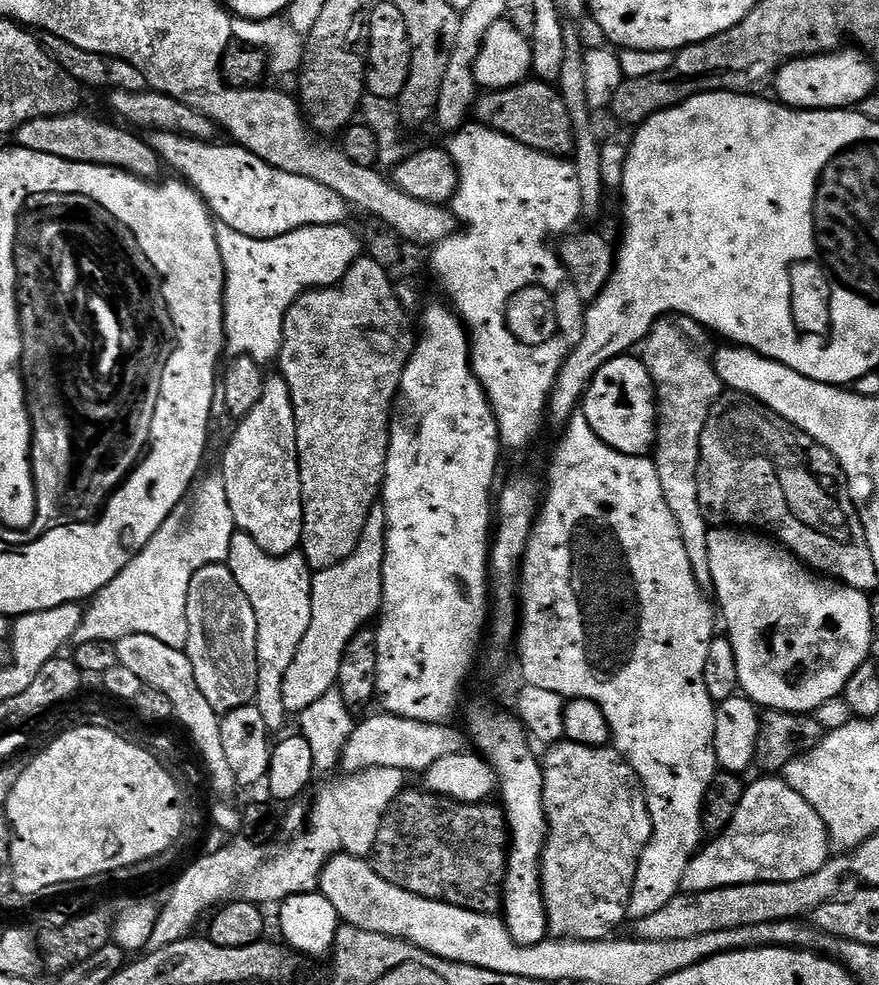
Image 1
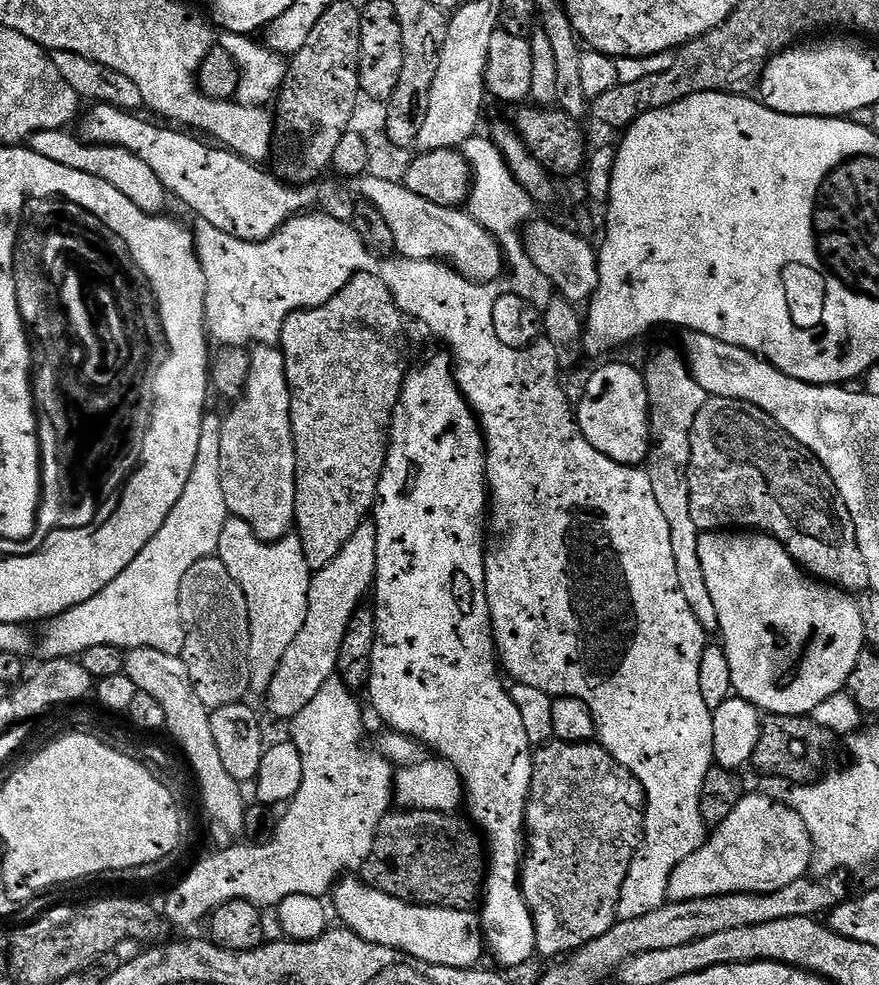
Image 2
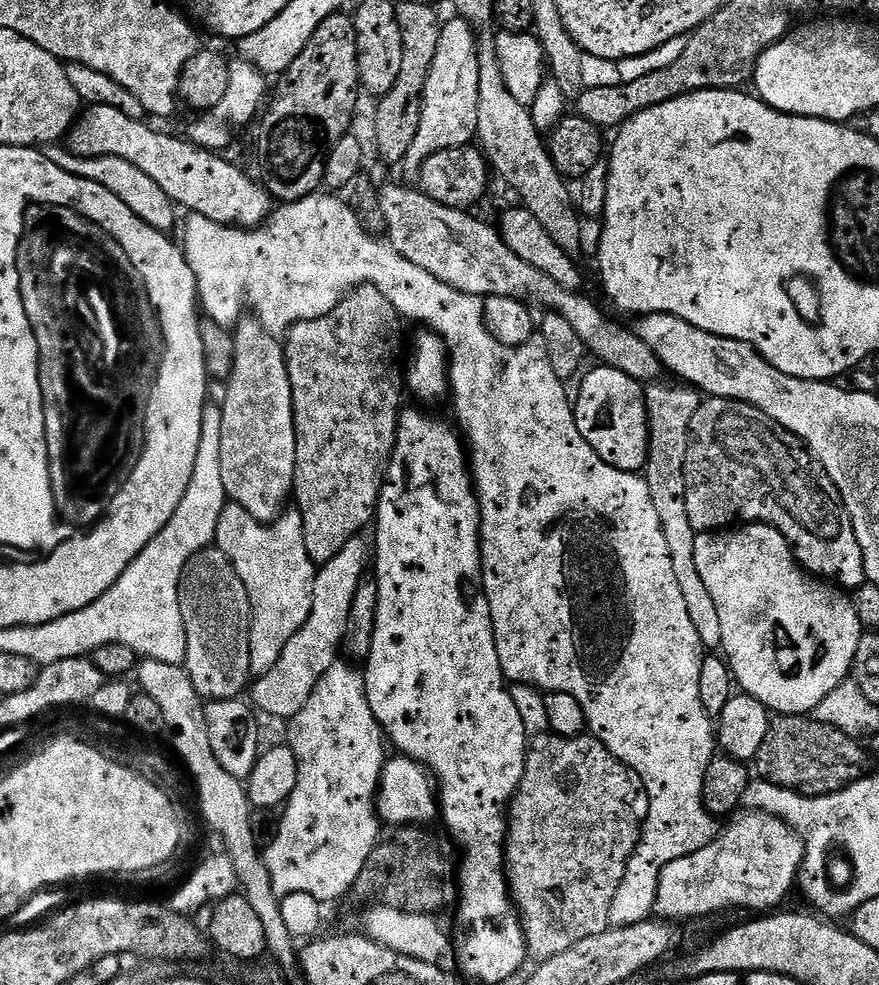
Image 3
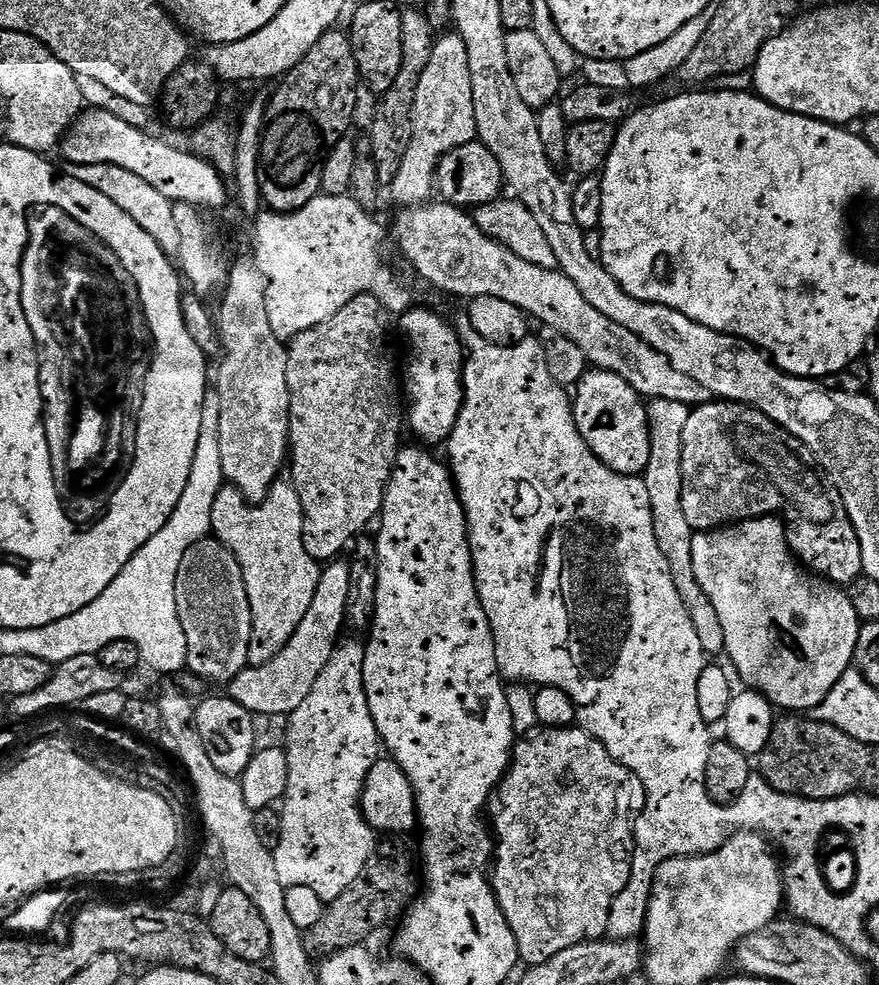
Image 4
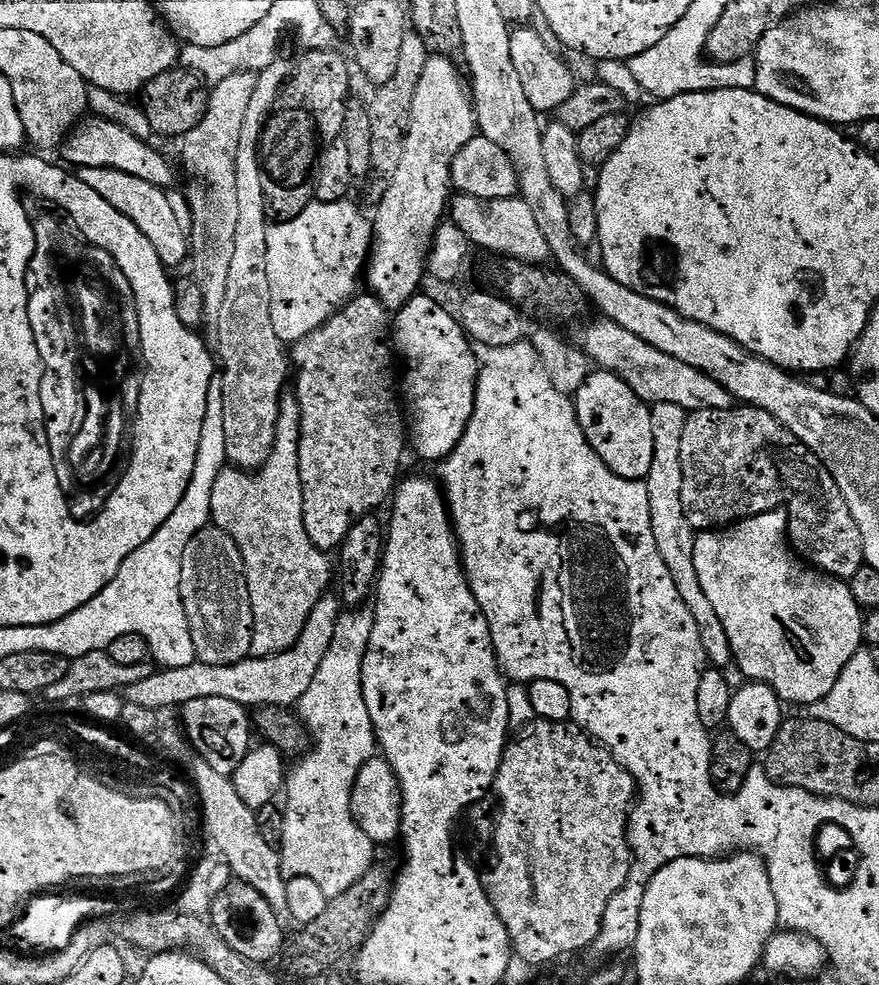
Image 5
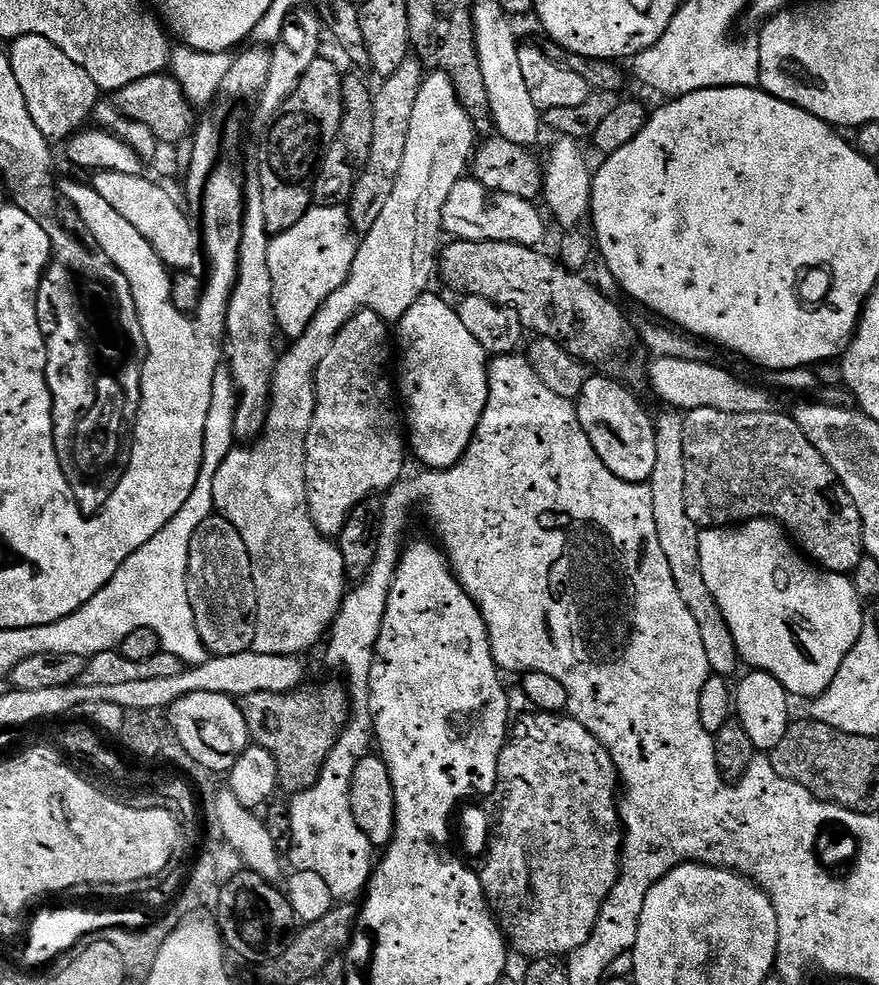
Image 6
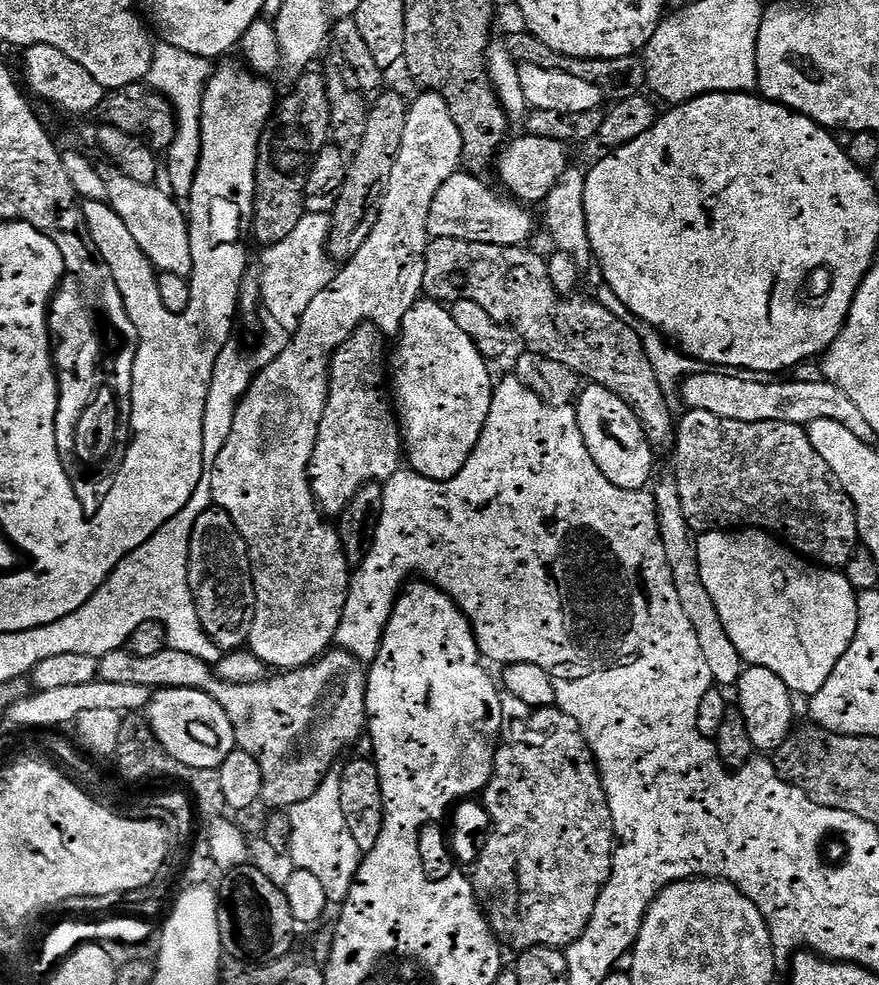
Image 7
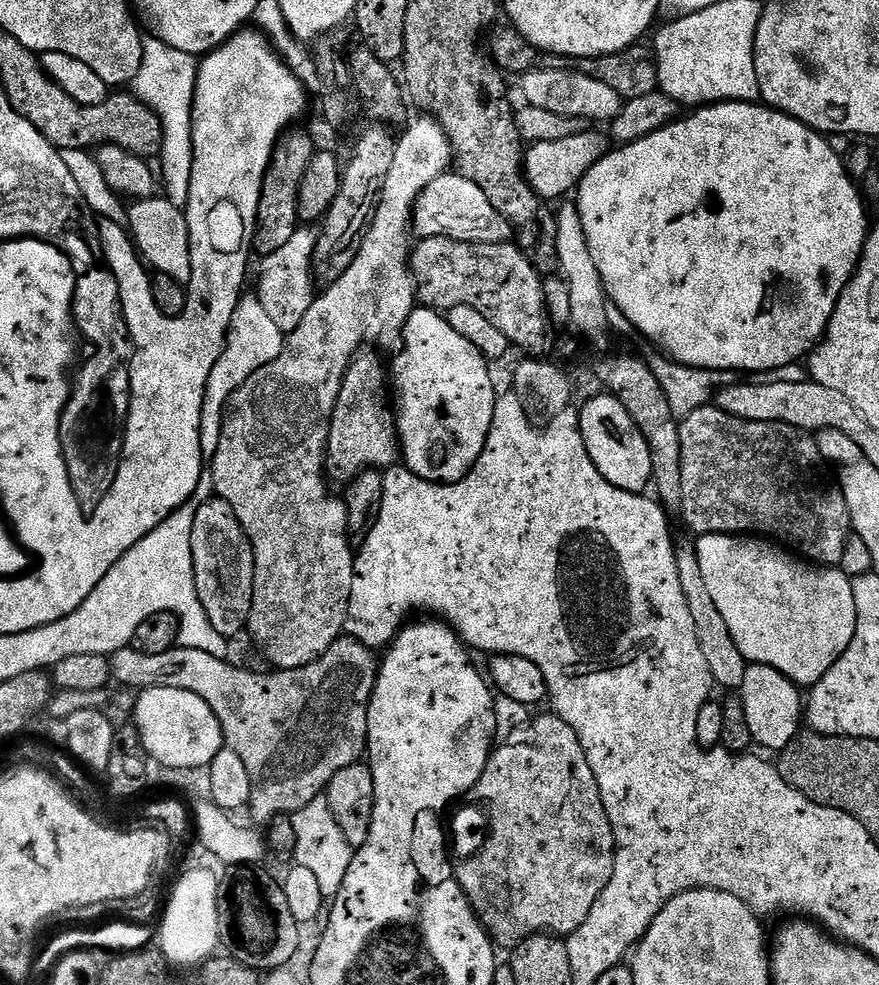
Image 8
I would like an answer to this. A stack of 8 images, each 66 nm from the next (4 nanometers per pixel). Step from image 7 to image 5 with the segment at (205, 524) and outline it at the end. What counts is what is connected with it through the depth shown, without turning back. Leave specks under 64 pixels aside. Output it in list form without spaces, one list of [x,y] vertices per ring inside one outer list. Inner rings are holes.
[[[205,526],[194,534],[182,558],[182,602],[201,664],[230,666],[252,656],[254,614],[242,550],[226,530]]]

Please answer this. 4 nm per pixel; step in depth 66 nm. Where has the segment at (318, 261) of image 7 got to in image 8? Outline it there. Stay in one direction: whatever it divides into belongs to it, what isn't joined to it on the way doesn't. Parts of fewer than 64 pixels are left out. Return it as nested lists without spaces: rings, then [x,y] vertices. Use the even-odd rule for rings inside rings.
[[[297,227],[294,238],[282,246],[282,250],[274,250],[274,254],[263,257],[264,269],[260,272],[260,289],[258,295],[262,306],[266,306],[266,314],[285,334],[292,332],[306,318],[306,310],[310,310],[314,299],[314,269],[312,259],[316,250],[317,233],[311,227]]]

